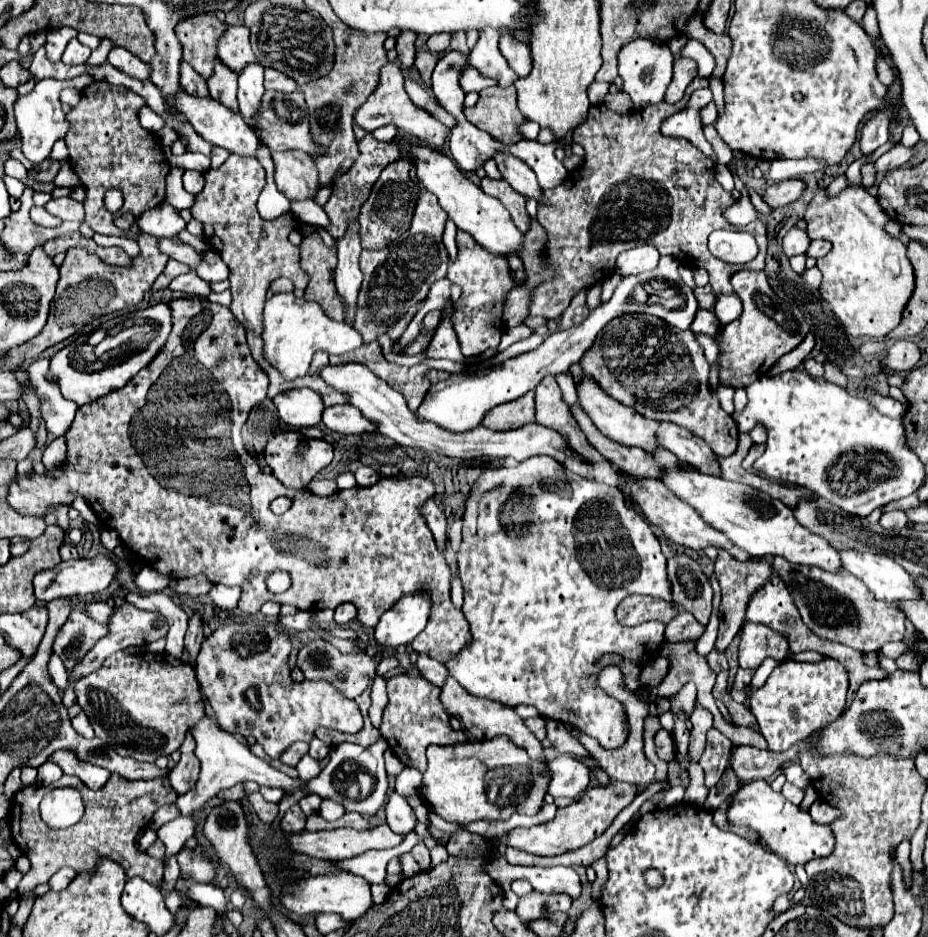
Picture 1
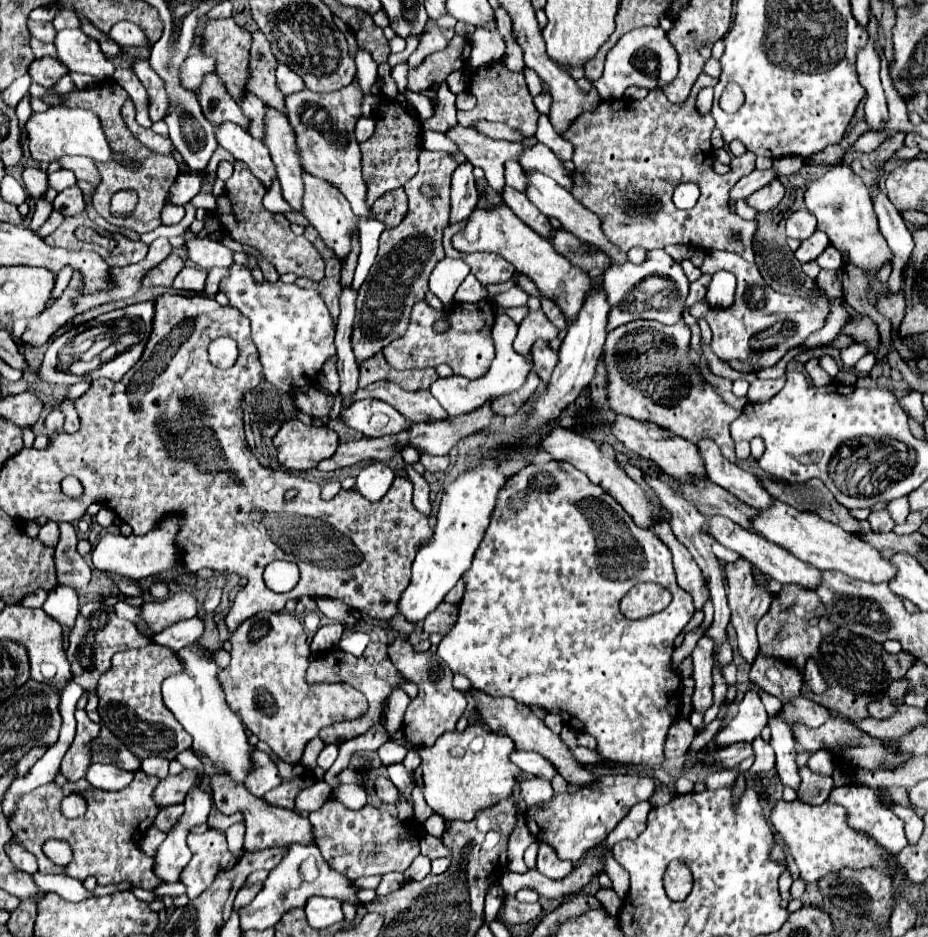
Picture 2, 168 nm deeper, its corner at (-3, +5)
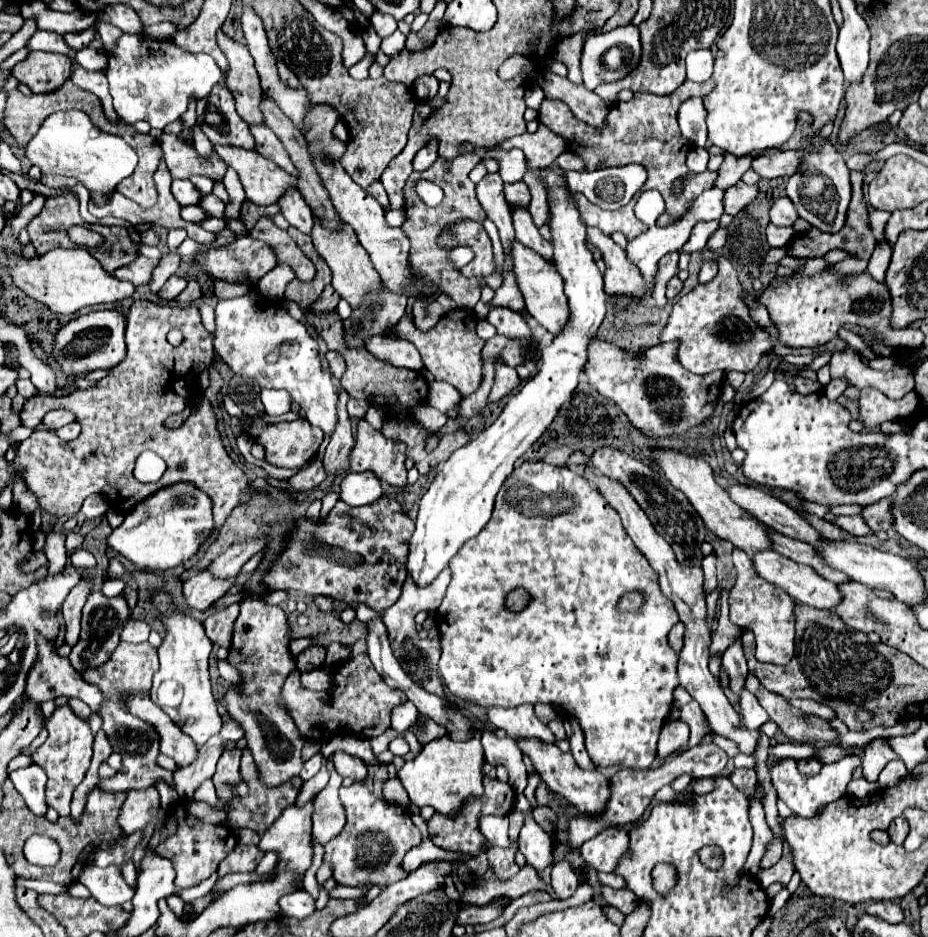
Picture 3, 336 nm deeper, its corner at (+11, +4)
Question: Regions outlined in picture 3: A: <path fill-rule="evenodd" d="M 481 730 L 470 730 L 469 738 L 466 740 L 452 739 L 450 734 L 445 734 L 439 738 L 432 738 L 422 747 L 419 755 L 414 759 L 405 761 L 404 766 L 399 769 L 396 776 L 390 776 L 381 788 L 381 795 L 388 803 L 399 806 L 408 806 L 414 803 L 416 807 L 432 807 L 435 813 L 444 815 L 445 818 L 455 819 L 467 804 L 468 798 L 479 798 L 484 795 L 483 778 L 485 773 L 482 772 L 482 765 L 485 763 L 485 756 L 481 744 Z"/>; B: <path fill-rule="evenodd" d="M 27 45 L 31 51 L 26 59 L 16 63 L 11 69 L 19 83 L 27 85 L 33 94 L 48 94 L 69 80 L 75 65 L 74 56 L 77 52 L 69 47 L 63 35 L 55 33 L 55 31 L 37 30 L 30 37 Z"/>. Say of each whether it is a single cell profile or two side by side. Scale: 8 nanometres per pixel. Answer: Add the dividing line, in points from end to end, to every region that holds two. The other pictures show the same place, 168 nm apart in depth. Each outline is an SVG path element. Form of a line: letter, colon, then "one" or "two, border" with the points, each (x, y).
A: two, border (397, 775), (404, 789), (410, 802)
B: two, border (31, 50), (65, 54), (73, 61)

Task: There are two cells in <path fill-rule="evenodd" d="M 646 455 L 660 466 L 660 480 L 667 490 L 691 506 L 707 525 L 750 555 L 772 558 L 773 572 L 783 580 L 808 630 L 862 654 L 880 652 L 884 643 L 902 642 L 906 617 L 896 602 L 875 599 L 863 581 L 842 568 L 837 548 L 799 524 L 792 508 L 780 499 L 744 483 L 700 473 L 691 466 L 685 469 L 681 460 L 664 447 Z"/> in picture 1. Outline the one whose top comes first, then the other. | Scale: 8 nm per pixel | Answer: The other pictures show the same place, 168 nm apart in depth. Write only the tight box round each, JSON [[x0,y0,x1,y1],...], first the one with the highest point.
[[646,447,842,572],[772,556,905,652]]

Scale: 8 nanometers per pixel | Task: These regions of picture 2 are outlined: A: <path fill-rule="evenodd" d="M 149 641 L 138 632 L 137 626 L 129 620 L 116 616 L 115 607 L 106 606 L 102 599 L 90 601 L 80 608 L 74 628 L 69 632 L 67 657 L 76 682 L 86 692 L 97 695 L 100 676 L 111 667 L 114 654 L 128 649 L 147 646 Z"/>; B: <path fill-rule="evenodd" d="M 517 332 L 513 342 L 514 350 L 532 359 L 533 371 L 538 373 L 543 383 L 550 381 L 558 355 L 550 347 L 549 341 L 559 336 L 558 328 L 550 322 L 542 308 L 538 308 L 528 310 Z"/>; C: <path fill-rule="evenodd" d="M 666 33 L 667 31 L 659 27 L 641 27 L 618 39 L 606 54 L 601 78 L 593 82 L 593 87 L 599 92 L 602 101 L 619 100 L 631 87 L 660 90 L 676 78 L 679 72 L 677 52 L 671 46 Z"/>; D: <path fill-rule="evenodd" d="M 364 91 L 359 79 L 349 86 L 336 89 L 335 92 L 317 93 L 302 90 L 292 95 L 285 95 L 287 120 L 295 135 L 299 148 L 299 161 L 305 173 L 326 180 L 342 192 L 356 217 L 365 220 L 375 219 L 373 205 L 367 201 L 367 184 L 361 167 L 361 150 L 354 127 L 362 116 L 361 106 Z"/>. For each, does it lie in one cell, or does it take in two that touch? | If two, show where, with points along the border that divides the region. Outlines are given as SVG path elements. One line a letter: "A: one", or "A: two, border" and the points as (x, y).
A: one
B: two, border (548, 341), (539, 338), (531, 346), (530, 356)
C: one
D: one

